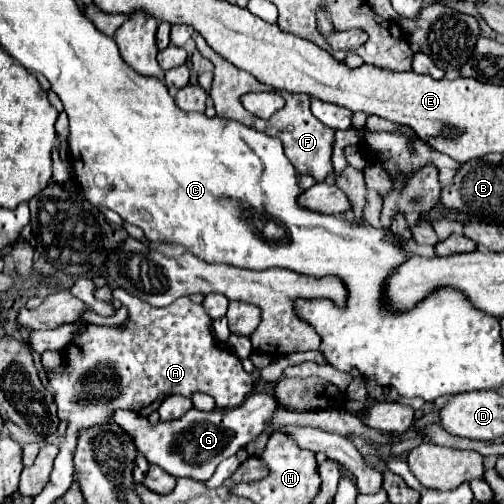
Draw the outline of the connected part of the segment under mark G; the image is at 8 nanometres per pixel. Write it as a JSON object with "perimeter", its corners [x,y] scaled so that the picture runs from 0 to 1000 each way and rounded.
{"perimeter":[[[504,782],[504,786],[492,786],[472,810],[460,810],[460,813],[401,817],[401,813],[377,810],[361,829],[337,833],[337,837],[317,833],[313,841],[302,841],[294,829],[278,825],[266,813],[234,813],[226,817],[226,837],[262,869],[274,897],[286,901],[298,921],[317,925],[337,944],[345,944],[345,929],[369,929],[365,944],[389,952],[401,944],[393,933],[397,925],[421,929],[421,940],[425,940],[429,925],[440,913],[464,905],[476,889],[484,889],[496,873],[504,873],[504,865],[520,857],[520,849],[528,845],[544,813],[548,813],[544,790],[528,782]]]}

